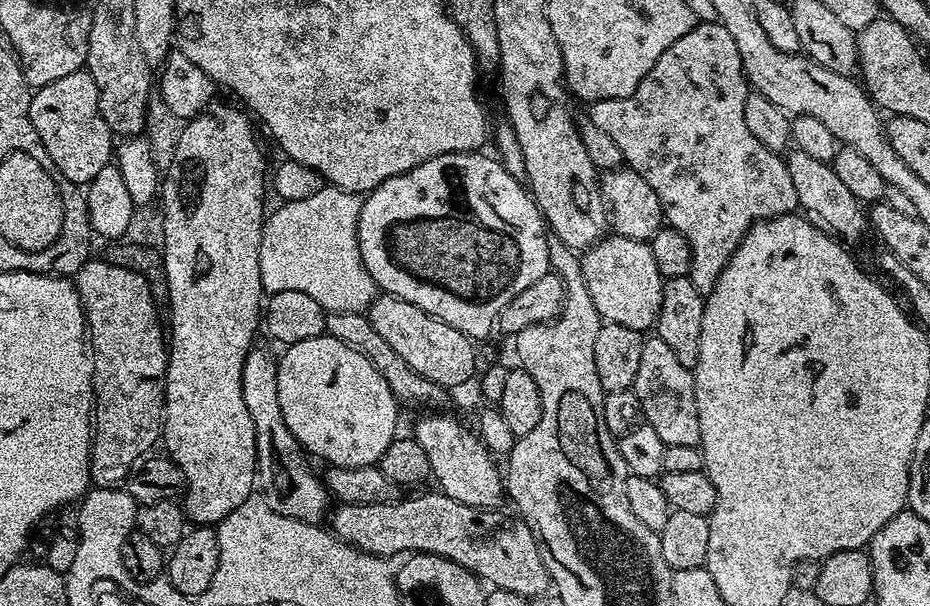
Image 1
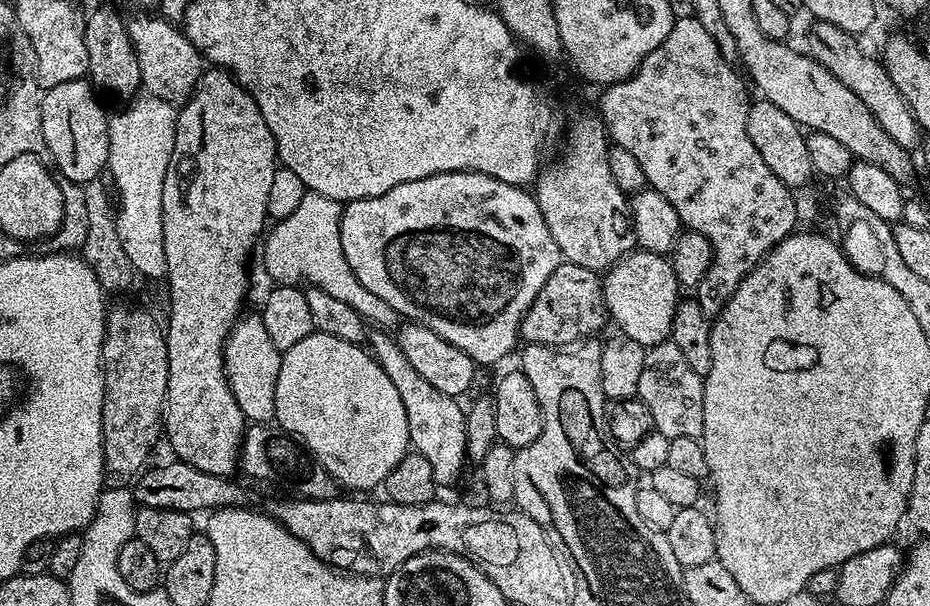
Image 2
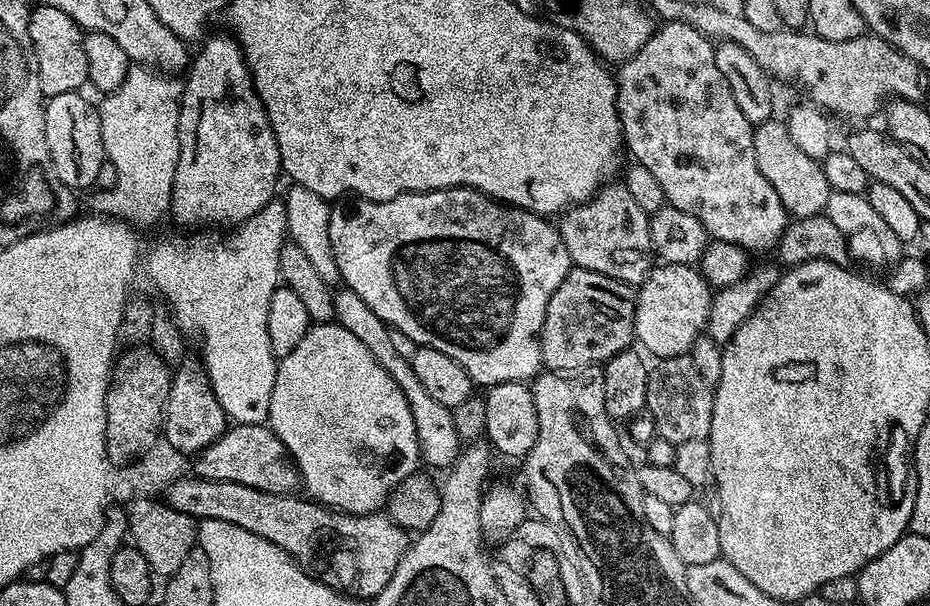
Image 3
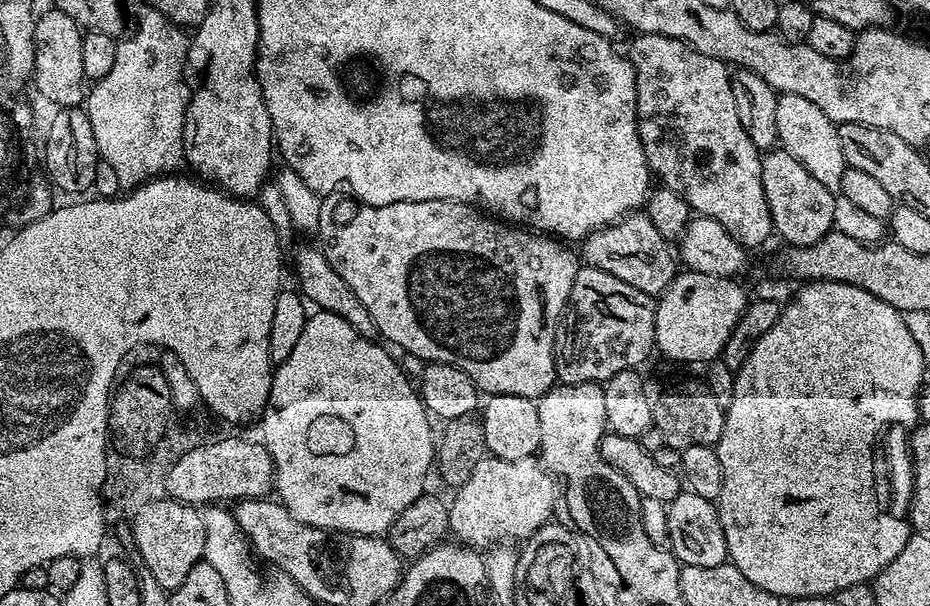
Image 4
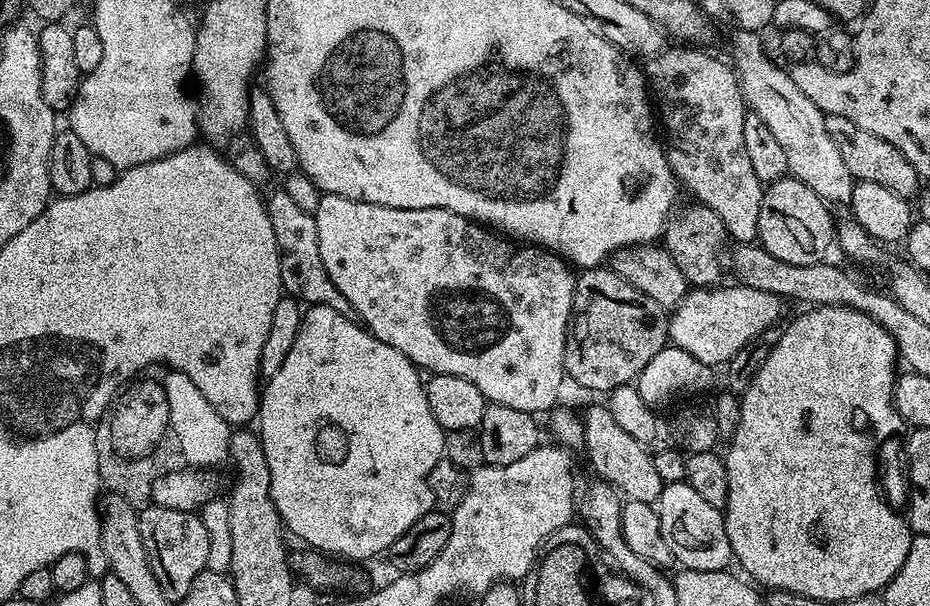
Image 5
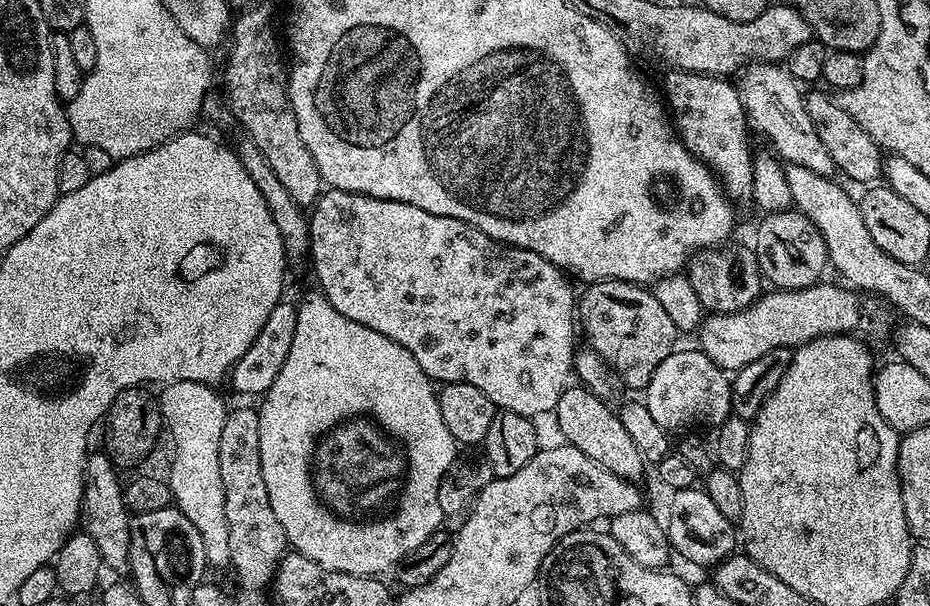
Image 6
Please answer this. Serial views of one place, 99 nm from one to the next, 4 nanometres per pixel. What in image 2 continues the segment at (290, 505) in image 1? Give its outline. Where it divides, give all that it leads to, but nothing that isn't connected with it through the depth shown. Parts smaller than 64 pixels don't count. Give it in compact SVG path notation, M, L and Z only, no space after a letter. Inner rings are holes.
M241 315L232 325L232 330L224 342L224 372L245 421L268 424L275 417L281 355L274 342L270 342L270 334L266 334L266 326L259 315Z

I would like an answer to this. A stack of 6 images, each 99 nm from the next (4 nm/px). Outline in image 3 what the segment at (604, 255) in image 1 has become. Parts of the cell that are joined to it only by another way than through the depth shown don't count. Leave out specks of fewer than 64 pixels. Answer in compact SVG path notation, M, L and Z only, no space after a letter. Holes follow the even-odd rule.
M661 263L653 267L648 277L640 283L634 299L635 339L641 344L639 347L649 357L665 360L671 356L687 356L691 353L694 342L708 327L714 289L704 281L699 267Z

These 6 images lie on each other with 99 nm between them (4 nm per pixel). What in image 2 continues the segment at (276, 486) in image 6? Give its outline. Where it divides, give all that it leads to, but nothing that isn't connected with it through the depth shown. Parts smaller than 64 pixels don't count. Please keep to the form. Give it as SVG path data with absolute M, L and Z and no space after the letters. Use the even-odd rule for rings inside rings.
M315 330L302 338L302 342L290 346L280 357L274 420L279 431L291 436L302 448L304 443L303 451L334 477L344 490L379 489L390 470L394 470L410 450L402 394L398 394L390 378L386 378L386 370L378 366L371 351Z

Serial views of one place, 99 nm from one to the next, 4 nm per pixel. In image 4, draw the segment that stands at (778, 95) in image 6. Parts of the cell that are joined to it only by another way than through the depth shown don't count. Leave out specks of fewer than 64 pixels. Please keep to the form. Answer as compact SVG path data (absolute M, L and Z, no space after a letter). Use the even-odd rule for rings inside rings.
M781 93L775 106L775 122L777 123L777 141L781 148L792 157L797 158L827 188L836 190L841 184L845 170L844 155L838 145L837 125L814 105L796 94Z

